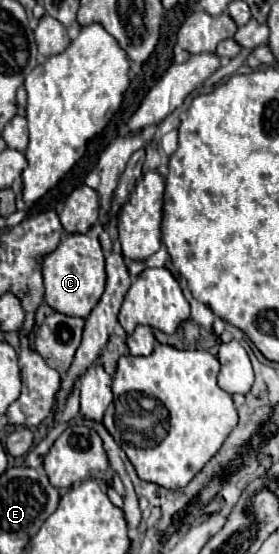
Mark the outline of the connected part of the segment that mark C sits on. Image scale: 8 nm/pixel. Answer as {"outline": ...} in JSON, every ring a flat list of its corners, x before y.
{"outline":[[71,234,67,236,57,250,45,256,43,262,43,282,45,282,45,300,47,304,67,316,87,318,95,304,101,300,105,292,105,258,97,238,87,234]]}

